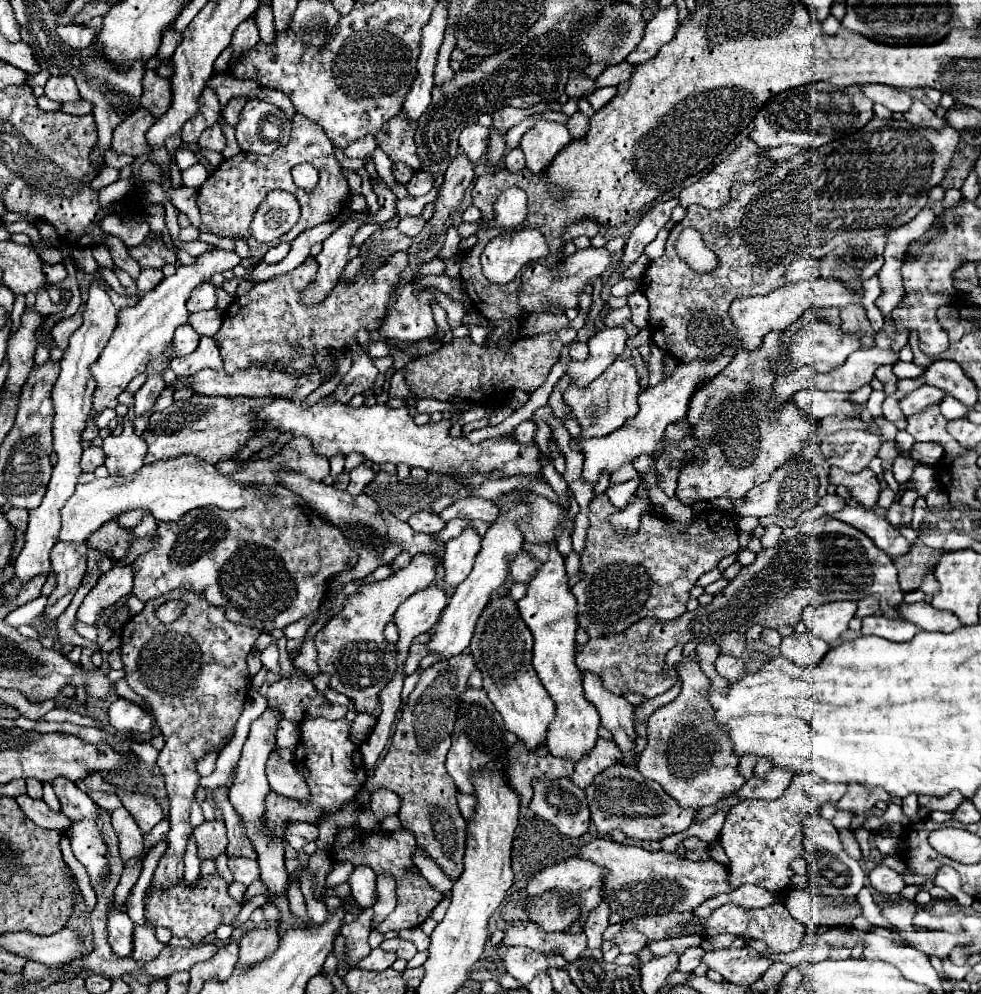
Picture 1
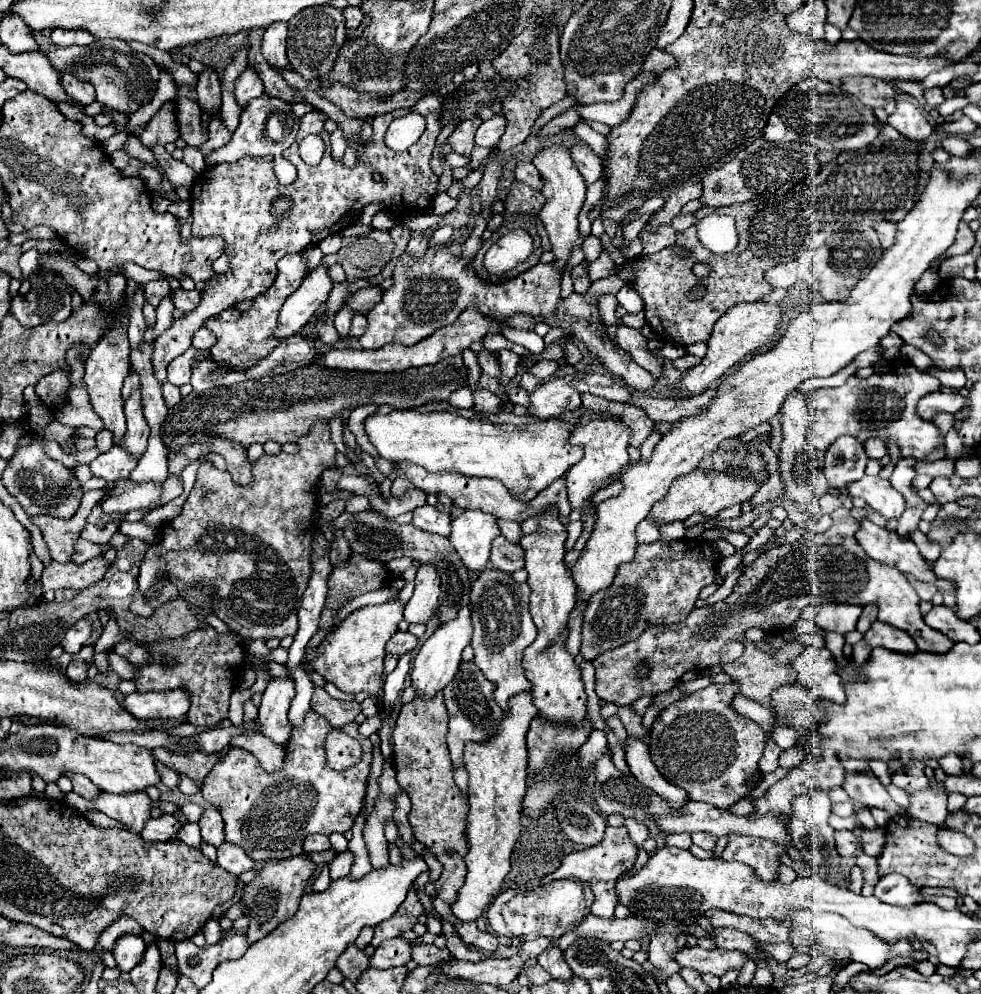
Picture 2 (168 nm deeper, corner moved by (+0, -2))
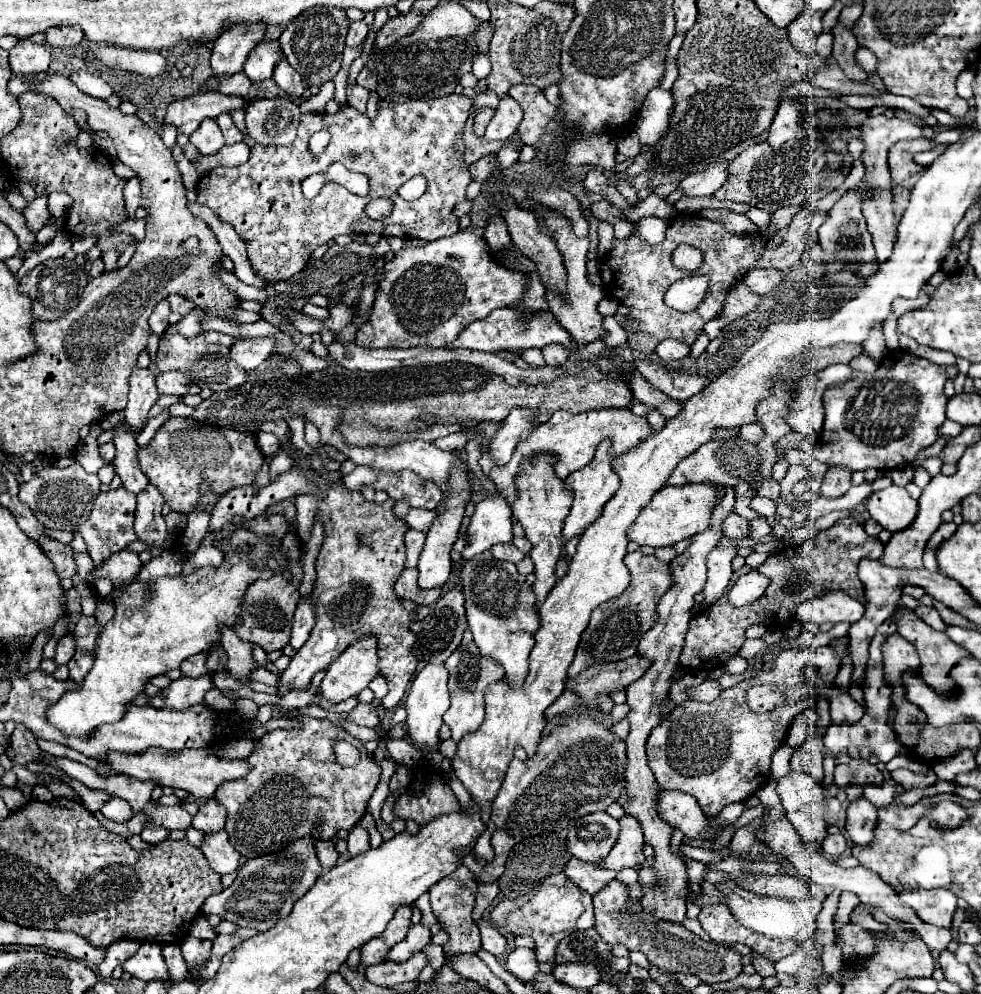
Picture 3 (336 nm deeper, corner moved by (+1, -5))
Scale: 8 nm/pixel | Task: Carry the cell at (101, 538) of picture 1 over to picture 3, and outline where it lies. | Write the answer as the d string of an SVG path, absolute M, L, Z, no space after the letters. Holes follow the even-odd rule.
M40 540L42 550L46 556L54 562L54 570L60 578L72 578L76 574L76 562L74 562L74 550L70 544L62 544L58 540Z

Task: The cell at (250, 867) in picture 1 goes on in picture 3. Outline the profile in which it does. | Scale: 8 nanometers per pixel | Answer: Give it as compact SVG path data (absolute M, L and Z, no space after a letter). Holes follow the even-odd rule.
M216 832L216 836L204 836L204 844L202 844L202 852L208 858L210 866L214 872L218 874L228 874L228 872L236 872L240 868L240 852L230 844L228 834Z

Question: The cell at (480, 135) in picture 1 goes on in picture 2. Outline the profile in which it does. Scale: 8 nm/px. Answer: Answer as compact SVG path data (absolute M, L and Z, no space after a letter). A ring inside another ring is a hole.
M493 115L493 119L489 121L483 121L481 127L477 129L477 135L475 135L475 143L479 147L495 147L501 139L501 135L505 133L505 127L507 127L507 119L503 115Z

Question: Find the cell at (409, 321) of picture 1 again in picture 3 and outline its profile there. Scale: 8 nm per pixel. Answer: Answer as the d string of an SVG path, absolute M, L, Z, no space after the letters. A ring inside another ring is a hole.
M458 232L436 242L426 242L420 248L402 248L396 252L392 262L386 262L384 280L376 294L372 314L366 324L358 328L358 346L362 348L414 348L414 346L432 346L442 348L452 342L466 324L488 316L496 308L508 308L520 304L522 296L528 290L528 276L498 266L492 258L492 252L484 248L484 238Z

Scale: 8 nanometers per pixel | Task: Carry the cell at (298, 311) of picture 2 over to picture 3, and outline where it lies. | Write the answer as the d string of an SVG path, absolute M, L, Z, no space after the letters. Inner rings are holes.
M274 336L236 340L230 348L232 360L236 360L244 370L256 370L278 350L278 340Z

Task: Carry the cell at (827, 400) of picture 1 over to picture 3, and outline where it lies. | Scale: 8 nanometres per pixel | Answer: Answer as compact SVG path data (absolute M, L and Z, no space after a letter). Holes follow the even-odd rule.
M894 350L874 374L858 374L846 384L832 386L824 392L824 432L820 434L820 442L814 444L814 456L822 464L848 464L852 470L866 470L874 466L876 470L892 470L902 468L914 462L920 450L934 444L938 438L938 428L946 420L946 396L944 384L955 379L959 369L957 365L941 366L930 364L928 360L918 360L912 354L902 350Z

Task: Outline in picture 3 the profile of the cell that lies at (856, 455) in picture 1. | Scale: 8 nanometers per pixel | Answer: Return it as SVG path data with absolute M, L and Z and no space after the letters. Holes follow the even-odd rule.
M832 464L832 466L828 466L828 470L824 474L820 494L824 498L838 498L838 496L846 494L850 486L852 486L852 470L848 466Z

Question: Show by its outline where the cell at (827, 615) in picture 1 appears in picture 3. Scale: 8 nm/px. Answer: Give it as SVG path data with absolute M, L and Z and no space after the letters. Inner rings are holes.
M830 592L824 596L816 596L800 604L796 610L796 618L800 622L812 622L812 624L824 624L824 622L854 624L856 620L862 618L862 614L864 606L844 592Z

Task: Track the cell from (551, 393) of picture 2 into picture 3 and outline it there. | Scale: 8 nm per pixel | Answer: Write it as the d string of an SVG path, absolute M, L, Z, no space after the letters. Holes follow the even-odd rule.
M514 408L492 438L492 460L496 460L498 464L506 464L512 458L516 444L526 440L538 426L536 418L538 410L534 412L532 408Z

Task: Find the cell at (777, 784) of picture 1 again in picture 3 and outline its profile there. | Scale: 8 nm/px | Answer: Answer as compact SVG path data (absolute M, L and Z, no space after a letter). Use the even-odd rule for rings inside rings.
M806 708L790 726L788 730L788 738L786 744L792 748L800 748L800 744L804 744L808 740L808 730L812 726L812 722L816 720L816 710L814 708Z

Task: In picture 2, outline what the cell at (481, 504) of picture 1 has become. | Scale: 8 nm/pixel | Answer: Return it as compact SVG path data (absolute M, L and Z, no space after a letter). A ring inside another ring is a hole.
M499 519L499 529L501 533L511 541L511 543L519 543L521 537L523 537L523 531L521 531L521 525L519 523L513 523L513 521L505 521L505 519Z

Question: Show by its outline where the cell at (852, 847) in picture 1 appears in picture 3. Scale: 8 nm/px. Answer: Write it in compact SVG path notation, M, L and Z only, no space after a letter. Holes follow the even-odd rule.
M832 834L832 836L826 836L824 842L822 842L822 852L828 854L828 856L834 856L834 858L840 856L840 854L844 854L846 848L848 848L848 844L846 844L844 834Z

